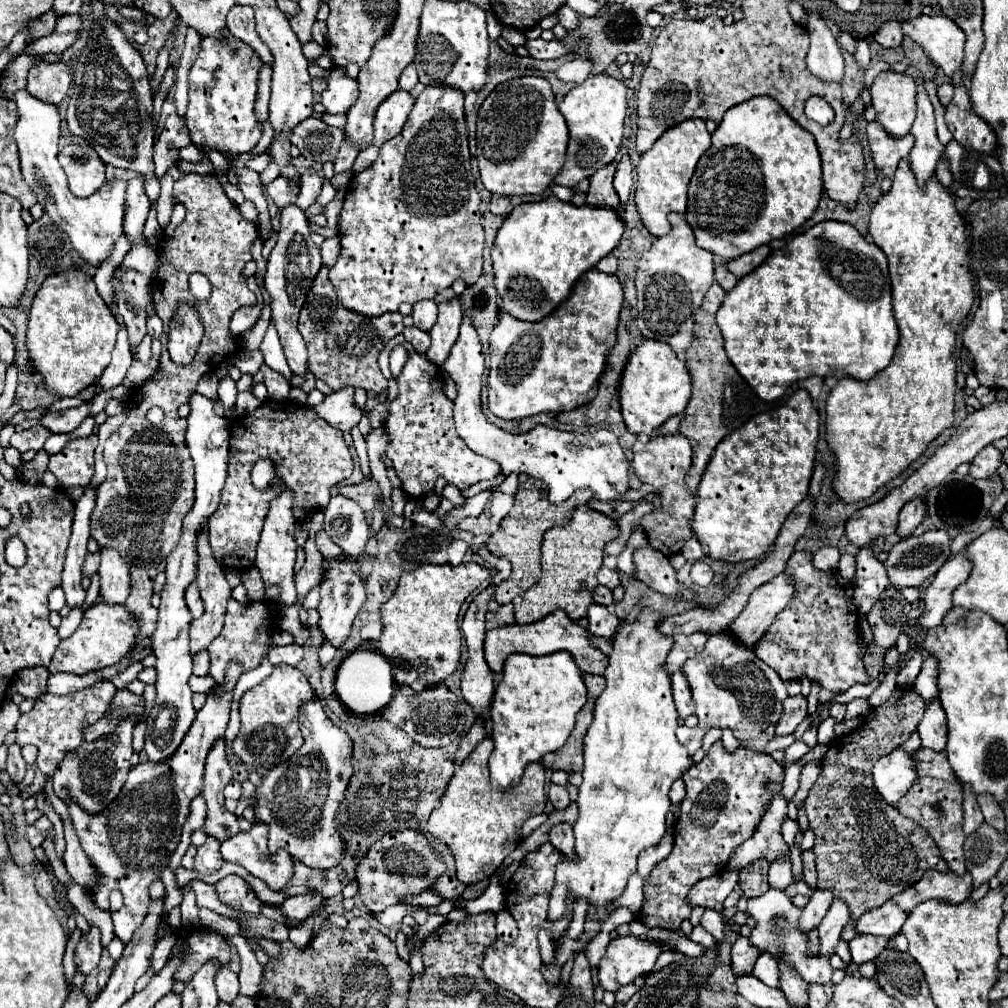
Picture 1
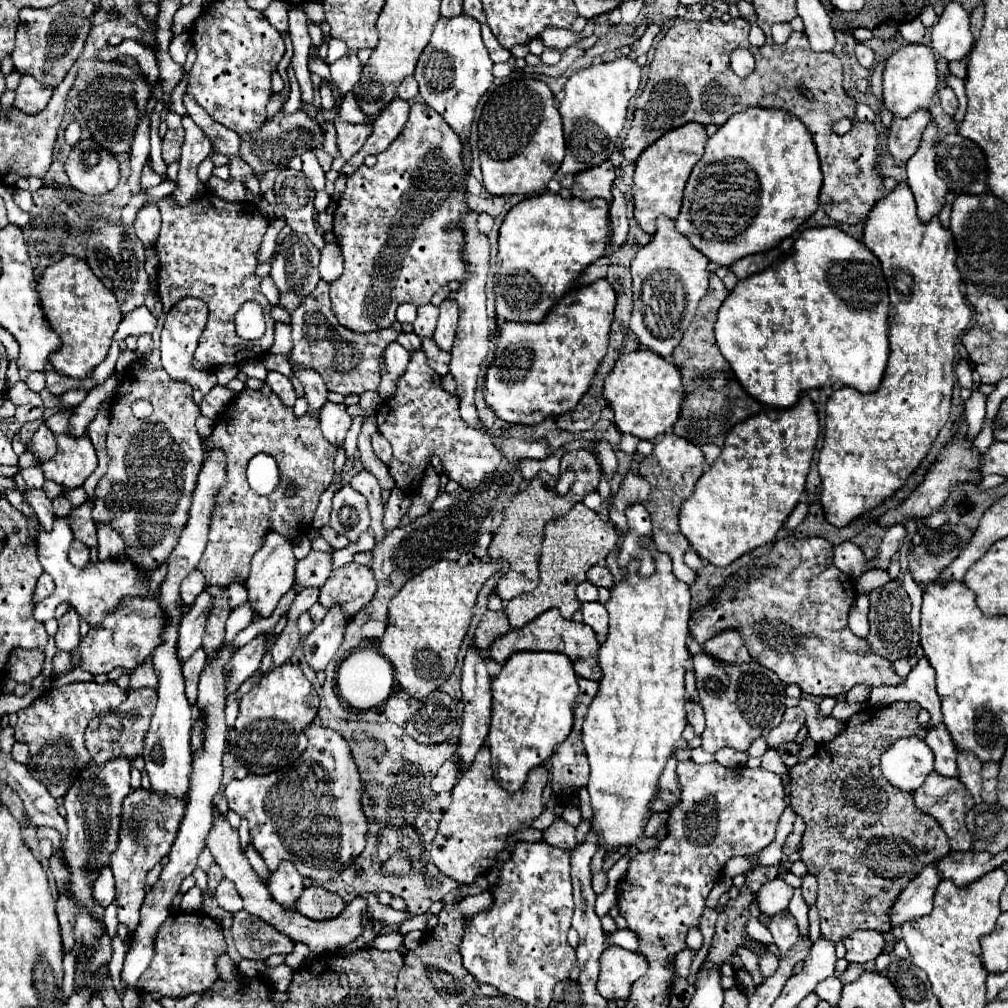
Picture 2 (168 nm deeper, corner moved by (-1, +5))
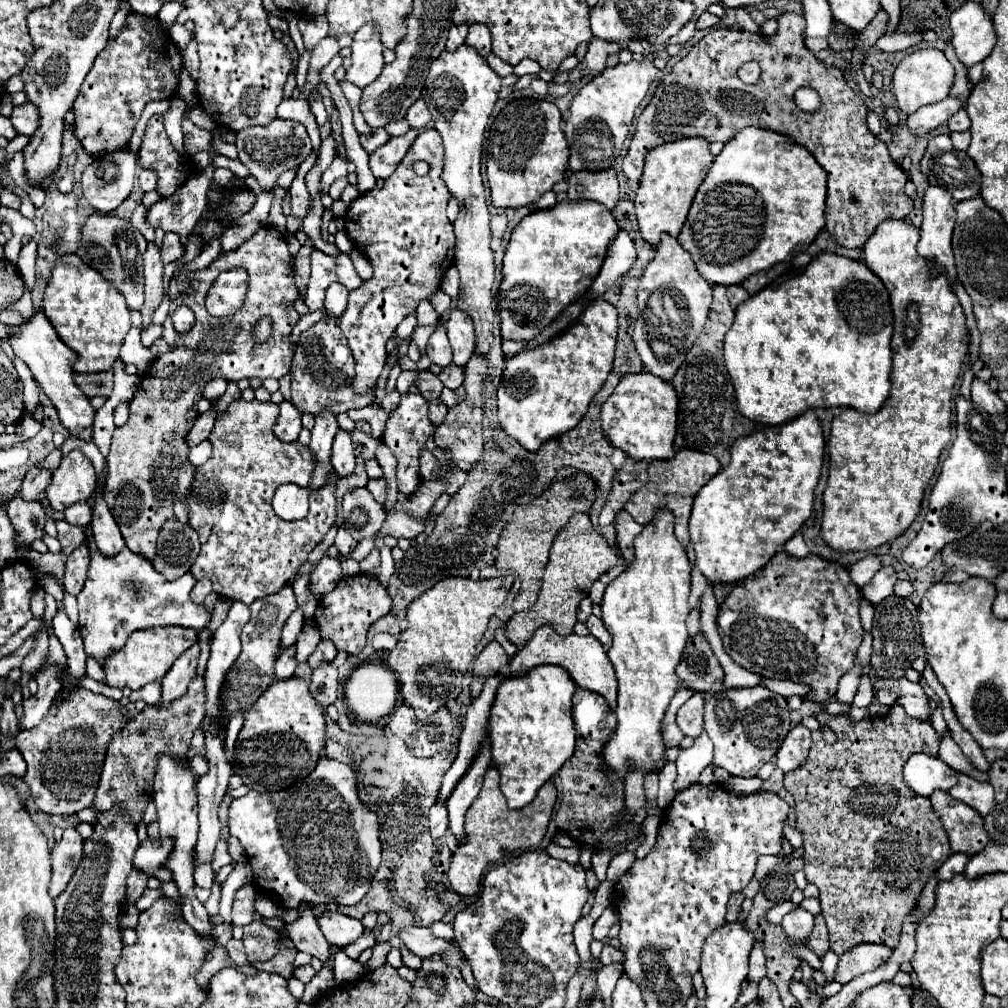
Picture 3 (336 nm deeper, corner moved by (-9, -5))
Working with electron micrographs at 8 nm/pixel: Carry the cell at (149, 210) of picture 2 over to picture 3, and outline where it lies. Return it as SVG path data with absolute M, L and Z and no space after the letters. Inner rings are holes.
M148 245L144 253L144 305L142 305L142 329L150 327L152 313L160 305L164 297L164 267L160 259L160 249L156 245Z

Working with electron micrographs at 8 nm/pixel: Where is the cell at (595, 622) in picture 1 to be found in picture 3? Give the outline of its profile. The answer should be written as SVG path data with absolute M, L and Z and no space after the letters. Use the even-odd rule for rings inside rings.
M590 615L590 617L586 619L586 627L588 627L590 635L594 635L594 637L602 643L602 647L608 651L608 649L610 649L610 643L612 643L612 635L610 635L608 629L604 627L602 619L596 617L596 615Z

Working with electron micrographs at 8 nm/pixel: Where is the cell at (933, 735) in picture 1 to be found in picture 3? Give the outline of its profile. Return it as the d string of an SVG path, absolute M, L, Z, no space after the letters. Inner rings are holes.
M958 773L958 783L950 789L950 795L954 799L960 799L962 803L970 805L972 809L976 809L982 817L986 817L996 805L994 789L990 783L980 783L962 773Z

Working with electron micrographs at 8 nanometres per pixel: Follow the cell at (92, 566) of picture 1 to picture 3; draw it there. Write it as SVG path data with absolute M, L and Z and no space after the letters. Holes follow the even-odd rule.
M82 543L68 559L66 559L66 573L64 573L64 591L70 595L78 595L86 581L86 569L90 563L88 547Z

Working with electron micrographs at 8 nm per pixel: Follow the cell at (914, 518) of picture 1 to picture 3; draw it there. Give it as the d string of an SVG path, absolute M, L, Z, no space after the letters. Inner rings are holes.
M882 567L872 579L868 585L862 587L862 597L866 601L870 601L870 605L878 605L880 601L884 601L890 593L892 593L892 587L896 583L896 571L892 567Z

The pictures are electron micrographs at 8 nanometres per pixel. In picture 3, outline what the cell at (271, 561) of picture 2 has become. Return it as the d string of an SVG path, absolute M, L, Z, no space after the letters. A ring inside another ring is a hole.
M284 585L278 593L268 595L264 599L258 599L250 605L250 621L242 629L242 653L236 659L234 667L230 667L230 673L226 673L226 687L222 689L224 697L222 703L226 703L226 725L228 721L238 715L248 711L256 699L272 685L274 681L274 663L278 659L280 643L282 643L282 627L290 613L296 607L294 591L290 585Z

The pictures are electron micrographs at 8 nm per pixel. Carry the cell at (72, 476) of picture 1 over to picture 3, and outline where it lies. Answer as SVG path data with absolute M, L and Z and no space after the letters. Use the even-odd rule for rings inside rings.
M78 449L62 457L60 467L54 471L46 497L54 511L64 511L76 501L86 501L96 487L96 471L92 461Z

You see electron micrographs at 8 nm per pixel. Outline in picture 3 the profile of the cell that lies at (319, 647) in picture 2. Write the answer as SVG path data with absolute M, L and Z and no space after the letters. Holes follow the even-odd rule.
M324 663L324 665L320 665L320 667L312 673L310 691L312 691L316 703L318 703L322 709L326 709L326 707L330 707L330 705L336 703L338 691L340 691L340 683L338 683L336 667L334 667L332 663Z

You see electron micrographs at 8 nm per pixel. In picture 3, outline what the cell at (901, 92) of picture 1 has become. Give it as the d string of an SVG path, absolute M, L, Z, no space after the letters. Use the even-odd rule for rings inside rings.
M920 49L920 51L906 55L898 63L894 77L892 77L892 93L898 99L898 107L906 115L912 115L922 105L930 105L930 103L938 103L946 99L952 83L954 83L954 67L946 59L946 55L938 49Z

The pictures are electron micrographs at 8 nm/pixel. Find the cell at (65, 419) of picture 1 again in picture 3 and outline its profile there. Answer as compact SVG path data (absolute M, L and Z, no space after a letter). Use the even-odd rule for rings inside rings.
M30 467L22 481L22 487L20 487L20 499L38 501L40 493L50 485L50 479L52 479L52 471Z

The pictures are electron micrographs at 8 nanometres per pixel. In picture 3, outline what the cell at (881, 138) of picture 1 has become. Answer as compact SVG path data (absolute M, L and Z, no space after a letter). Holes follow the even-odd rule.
M948 97L946 101L940 101L940 103L934 103L934 105L926 105L926 107L920 107L916 113L912 113L908 117L908 129L922 137L922 135L928 135L932 133L938 125L946 123L956 111L964 109L964 101L958 99L958 97Z

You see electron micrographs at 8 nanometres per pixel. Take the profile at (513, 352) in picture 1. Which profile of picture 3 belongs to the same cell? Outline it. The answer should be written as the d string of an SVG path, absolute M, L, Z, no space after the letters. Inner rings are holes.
M596 299L564 333L556 335L542 347L522 351L506 361L496 395L498 421L526 451L538 451L544 441L560 437L580 423L592 397L602 389L612 371L616 327L616 309L608 301Z

